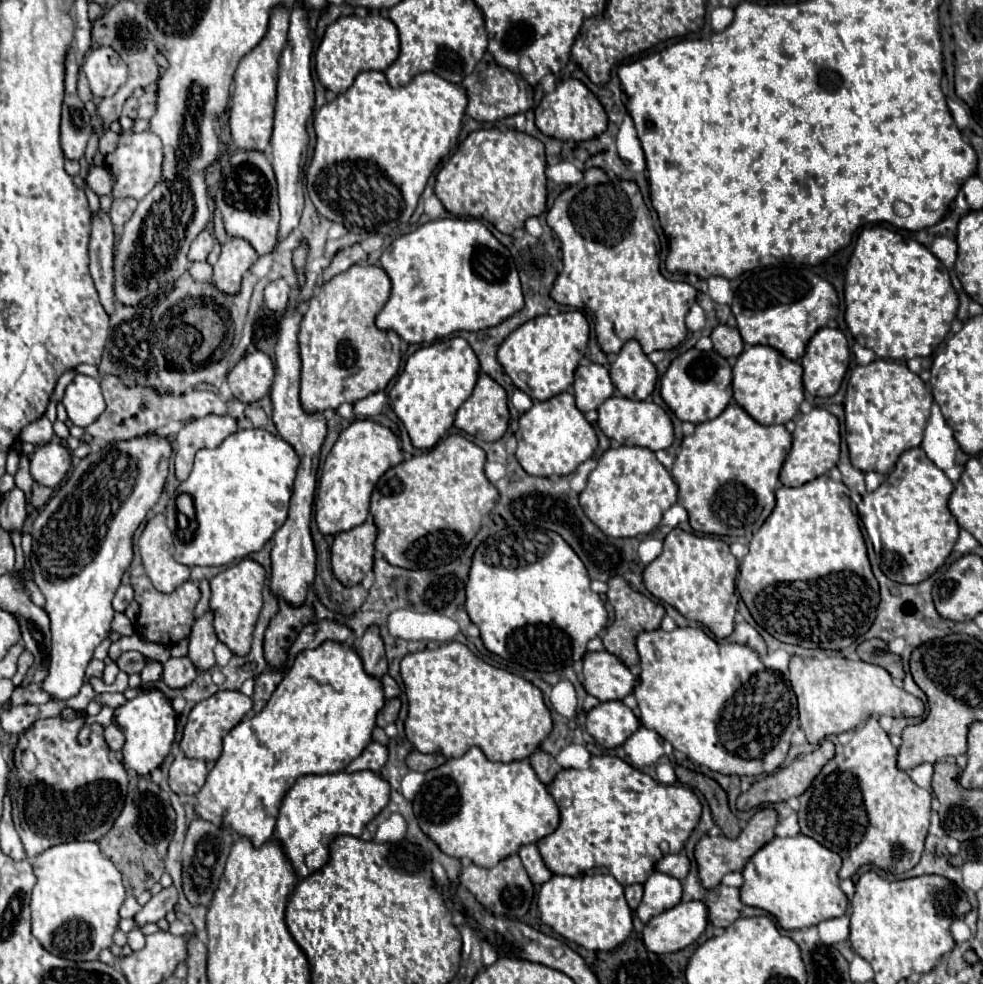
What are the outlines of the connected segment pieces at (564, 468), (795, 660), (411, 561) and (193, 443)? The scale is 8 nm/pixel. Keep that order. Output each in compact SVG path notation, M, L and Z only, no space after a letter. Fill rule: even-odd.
M560 393L546 401L534 401L534 405L520 417L516 431L516 459L528 475L534 477L552 477L552 475L570 475L578 469L580 463L592 457L598 439L592 425L574 405L570 393Z
M855 642L840 651L820 649L821 659L802 659L800 656L793 656L790 659L790 683L792 683L792 689L798 699L800 729L806 733L806 739L812 745L816 745L826 735L830 735L826 739L830 739L836 749L841 749L835 750L836 756L842 755L844 747L852 741L852 735L858 727L862 727L870 719L879 718L876 720L880 725L880 717L892 717L892 727L886 733L898 751L902 742L903 729L923 720L920 715L924 713L924 705L914 695L896 687L886 669L882 669L878 665L864 663L856 653L857 645L858 643ZM906 721L908 721L908 725L906 725Z
M448 435L428 453L390 467L376 483L370 501L370 513L374 517L374 525L378 527L378 537L374 543L376 551L380 551L390 565L404 569L434 569L458 559L478 533L482 519L498 501L498 489L486 479L484 463L486 453L478 445L462 435Z
M206 415L186 423L176 435L176 455L174 455L174 473L178 481L186 481L192 471L192 461L198 449L218 447L228 435L238 431L234 417Z

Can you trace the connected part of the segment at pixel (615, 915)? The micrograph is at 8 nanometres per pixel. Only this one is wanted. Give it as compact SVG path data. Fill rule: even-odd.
M554 875L540 887L538 911L544 925L592 951L612 951L632 931L632 911L624 899L624 887L612 875Z

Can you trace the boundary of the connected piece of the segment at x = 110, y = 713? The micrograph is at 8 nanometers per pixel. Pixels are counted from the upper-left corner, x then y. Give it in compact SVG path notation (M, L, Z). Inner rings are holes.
M103 706L98 715L90 716L84 713L85 724L90 726L92 723L99 723L102 726L106 727L113 723L114 719L114 710Z

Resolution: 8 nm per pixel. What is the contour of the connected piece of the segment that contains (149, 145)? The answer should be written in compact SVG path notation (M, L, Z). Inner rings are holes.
M150 131L132 133L132 135L122 133L116 151L106 155L106 167L110 169L110 173L114 177L112 197L114 199L122 199L122 197L142 199L162 179L160 163L162 163L162 141L158 139L158 135L154 135Z

